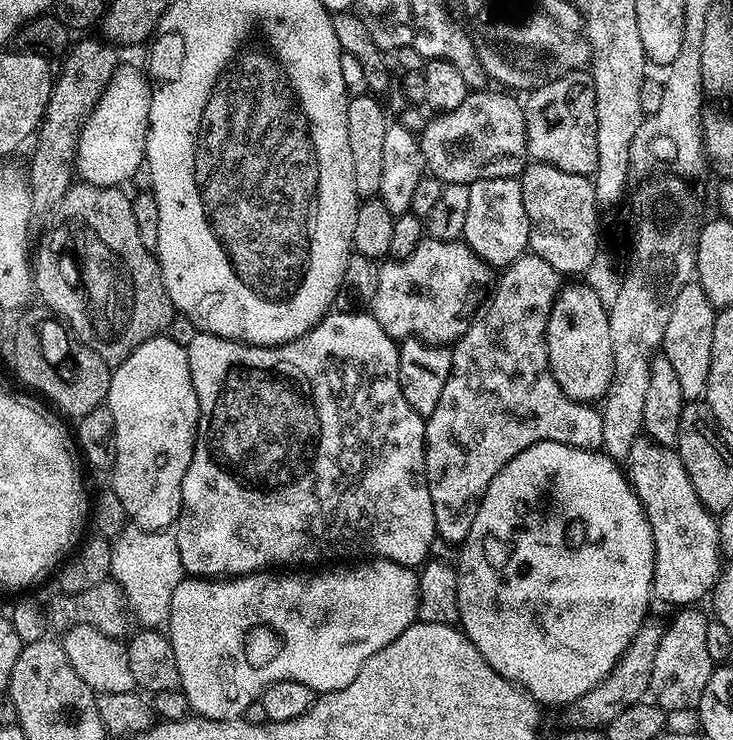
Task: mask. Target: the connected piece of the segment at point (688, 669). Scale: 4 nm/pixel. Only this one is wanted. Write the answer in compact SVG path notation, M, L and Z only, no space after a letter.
M688 606L677 611L680 613L672 621L667 621L662 642L658 642L658 654L654 654L650 692L655 703L668 714L695 709L702 698L702 690L706 690L706 682L710 682L714 661L710 658L710 650L706 650L709 617L703 616L700 610L699 607Z

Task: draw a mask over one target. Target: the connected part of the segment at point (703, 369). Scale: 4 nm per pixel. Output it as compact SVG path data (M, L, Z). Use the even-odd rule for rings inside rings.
M698 282L682 286L682 290L678 290L678 298L674 298L674 310L670 310L670 322L666 322L664 330L662 355L670 358L670 366L676 371L685 401L699 400L708 391L710 346L714 346L717 311Z

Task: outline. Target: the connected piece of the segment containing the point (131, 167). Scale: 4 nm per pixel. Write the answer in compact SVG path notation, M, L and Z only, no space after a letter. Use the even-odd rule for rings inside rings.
M120 66L117 68L116 72L110 78L107 86L104 88L103 92L97 98L96 105L92 108L92 111L88 113L85 119L82 121L82 127L79 129L79 135L76 138L76 154L74 163L74 172L77 177L83 183L93 184L94 186L102 186L103 188L114 188L117 186L127 185L127 180L135 174L136 171L141 171L142 165L146 160L146 149L148 147L148 119L150 118L150 102L152 101L152 90L150 87L150 81L143 71L140 72L136 68L125 68L125 66Z

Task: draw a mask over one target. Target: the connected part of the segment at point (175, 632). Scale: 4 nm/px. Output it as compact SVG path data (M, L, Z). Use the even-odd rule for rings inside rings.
M369 559L367 562L356 562L351 566L336 566L333 572L316 572L320 570L312 570L309 576L299 576L296 570L261 570L259 572L250 572L247 576L233 576L231 578L185 578L174 591L174 596L170 601L169 620L166 625L166 635L168 641L174 646L174 658L178 662L178 674L180 675L180 691L186 694L188 699L188 707L195 715L203 716L205 720L234 720L243 717L246 706L250 706L250 702L259 700L260 695L266 691L274 682L279 680L289 680L290 682L302 682L302 686L306 686L313 694L323 694L325 692L333 692L334 690L342 690L346 686L350 686L350 682L354 682L354 678L358 678L358 670L362 670L362 666L366 662L366 658L370 658L374 654L378 654L378 650L382 650L382 646L390 646L390 642L394 642L394 638L398 638L398 634L402 634L411 624L417 623L418 617L416 607L420 601L420 581L417 573L413 569L395 564L389 560Z

